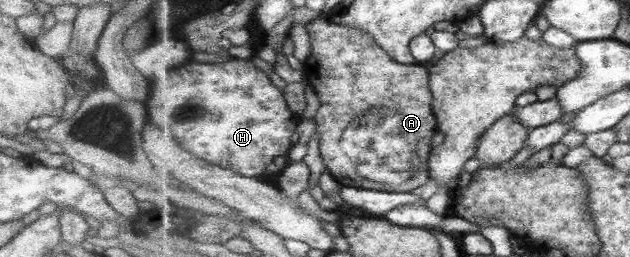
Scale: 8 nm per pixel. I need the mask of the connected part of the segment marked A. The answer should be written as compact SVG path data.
M322 16L315 18L308 23L308 34L312 42L312 55L304 64L305 80L310 84L311 89L317 94L321 103L317 110L314 120L316 121L316 132L320 134L319 150L321 159L329 173L342 187L354 186L356 188L365 188L368 190L381 190L382 192L410 192L418 186L424 186L431 180L430 156L434 149L435 136L439 133L439 122L437 121L435 110L433 108L433 93L431 90L431 74L429 69L423 64L406 65L395 62L391 55L380 45L376 44L376 39L362 29L335 24L329 19L323 19Z

